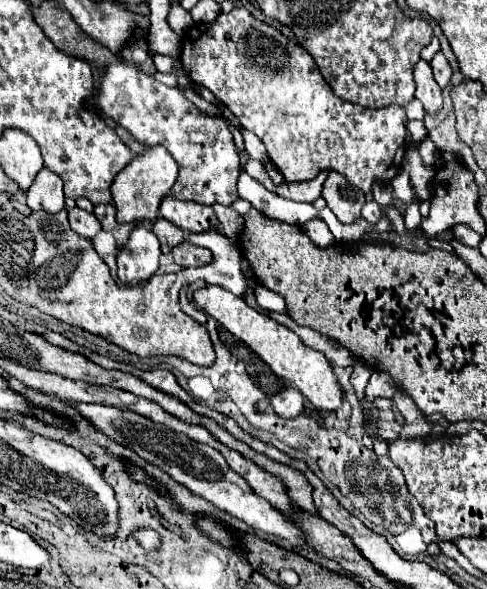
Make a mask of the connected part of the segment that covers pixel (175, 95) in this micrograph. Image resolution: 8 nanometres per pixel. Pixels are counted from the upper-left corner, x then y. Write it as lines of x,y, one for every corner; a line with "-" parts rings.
127,63
109,65
105,75
101,77
101,87
93,97
93,105
99,107
103,111
103,115
113,117
117,121
117,125
129,129
129,133
143,145
163,145
173,155
173,159
179,165
179,177
172,187
173,195
177,199
195,201
195,203
203,203
203,205
213,205
213,203
231,205
239,197
239,193
237,193
239,153
233,143
231,131
223,123
223,119
207,115
207,113
199,111
193,103
189,103
177,87
167,87

